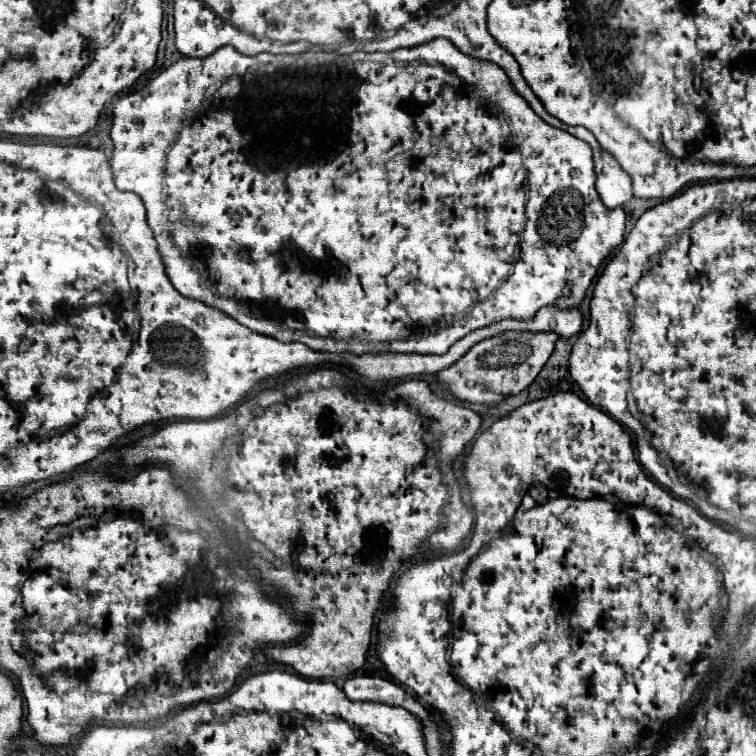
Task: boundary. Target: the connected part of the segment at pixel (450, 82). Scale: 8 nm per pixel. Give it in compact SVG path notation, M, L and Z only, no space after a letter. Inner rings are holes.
M435 38L435 40L429 40L429 42L425 42L425 44L421 44L421 46L413 46L413 48L397 48L397 50L393 50L393 52L389 52L389 54L385 54L385 56L389 56L389 58L391 58L391 60L393 60L393 62L407 62L407 64L379 64L379 60L363 60L363 52L359 52L359 54L351 54L351 56L339 56L339 54L335 54L335 52L333 52L333 54L327 54L327 52L313 52L313 50L311 50L311 52L305 52L305 54L299 54L299 56L279 56L279 64L251 64L251 68L247 68L247 56L243 56L243 54L239 54L239 52L237 52L237 50L235 50L235 48L231 48L231 46L223 46L223 48L219 48L219 50L217 50L217 52L215 52L215 54L211 54L211 56L207 56L207 58L187 58L187 56L185 56L185 58L181 58L181 60L177 60L177 62L175 62L175 64L173 64L173 66L169 66L169 68L167 68L167 70L163 70L163 72L161 72L161 74L159 74L159 76L157 76L157 78L153 78L153 80L151 80L151 82L149 82L149 84L147 84L147 86L145 86L145 88L143 88L143 90L137 90L137 92L133 92L133 94L125 94L125 96L121 96L121 98L119 98L119 100L117 100L117 104L115 104L115 108L113 108L113 128L111 128L111 140L113 140L113 158L111 158L111 168L113 168L113 180L115 180L115 186L117 186L117 188L119 188L119 190L123 190L123 192L133 192L133 194L137 194L137 196L141 196L141 200L143 200L143 204L145 204L145 208L147 208L147 224L149 224L149 226L151 226L151 228L153 228L153 236L155 236L155 240L157 240L157 250L159 250L159 254L161 254L161 260L163 260L163 264L165 264L165 272L167 272L167 278L169 278L169 282L171 282L171 284L173 284L173 286L175 286L175 290L179 290L179 292L181 292L181 294L183 294L183 296L189 296L189 298L195 298L195 300L201 300L201 302L205 302L205 304L209 304L209 306L213 306L213 308L219 308L219 310L223 310L223 312L225 312L225 314L229 314L229 316L233 316L233 318L235 318L235 320L239 320L239 322L241 322L241 324L243 324L243 326L247 326L247 328L251 328L251 330L255 330L255 332L259 332L259 334L265 334L265 336L271 336L271 338L277 338L277 340L281 340L281 342L295 342L295 340L299 340L299 342L303 342L303 344L307 344L307 346L309 346L309 348L313 348L313 350L329 350L329 352L355 352L355 354L363 354L363 352L375 352L375 354L379 354L379 352L405 352L405 354L409 354L409 352L415 352L415 354L445 354L445 352L447 352L447 350L449 350L449 346L451 346L451 344L453 344L453 342L457 342L457 340L459 340L459 338L463 338L463 336L467 336L467 334L469 334L469 332L471 332L471 330L477 330L477 328L483 328L483 326L487 326L487 324L493 324L493 322L497 322L497 320L503 320L503 318L517 318L517 320L529 320L529 318L533 318L533 316L535 316L535 312L537 312L537 310L539 310L539 308L541 308L541 306L547 306L547 304L553 304L553 302L559 302L559 298L563 298L563 294L561 294L561 292L563 292L563 288L565 288L565 284L573 284L573 292L571 292L571 302L569 302L569 306L573 306L573 304L581 304L581 302L583 302L583 298L585 298L585 292L587 292L587 288L589 288L589 284L591 284L591 282L593 282L593 278L595 278L595 276L597 276L597 272L599 272L599 266L601 266L601 262L603 262L603 260L607 260L607 258L609 258L609 256L611 256L611 254L613 254L613 250L615 250L615 248L617 248L617 246L619 246L619 244L621 244L621 242L623 242L623 234L625 234L625 212L623 212L623 208L615 208L615 210L611 210L611 208L607 208L607 206L605 206L605 204L603 204L603 202L601 202L601 200L599 200L599 194L597 194L597 192L595 192L595 170L593 170L593 158L591 158L591 148L589 148L589 146L587 146L587 144L585 144L585 142L583 142L583 140L577 140L577 138L575 138L575 136L571 136L571 134L567 134L567 132L565 132L565 130L559 130L559 128L553 128L553 126L549 126L549 124L547 124L547 122L543 122L543 120L541 120L541 118L539 118L539 116L537 116L537 114L535 114L535 112L533 112L533 110L531 110L531 106L529 106L529 104L527 104L527 100L523 100L523 98L521 98L521 96L519 96L519 94L517 94L517 92L515 92L515 88L513 88L513 84L511 84L511 80L509 80L509 76L507 76L507 74L505 74L505 72L503 72L503 70L501 70L501 68L499 68L499 66L497 66L497 64L491 64L491 62L485 62L485 60L475 60L475 58L473 58L473 56L467 56L467 54L463 54L463 52L459 52L459 48L455 48L455 46L453 46L453 44L451 44L451 42L449 42L449 40L445 40L445 38ZM247 74L249 74L249 100L257 100L257 98L259 98L259 100L263 100L263 104L259 104L259 108L255 108L255 110L247 110ZM217 82L223 82L223 84L219 84L219 88L213 88L213 90L211 90L211 92L209 92L209 94L207 94L207 102L205 102L205 104L203 104L203 108L205 108L205 110L203 110L203 114L199 114L199 116L197 116L197 118L195 118L195 120L193 120L193 122L191 122L191 124L185 124L185 126L183 126L183 122L185 122L185 118L187 118L187 116L191 116L191 114L193 114L193 110L195 110L195 108L197 108L197 106L199 106L199 104L201 104L201 102L203 102L203 100L205 100L205 92L207 92L207 90L209 90L209 88L211 88L211 86L215 86L215 84L217 84ZM165 160L167 160L167 172L165 172L165 174L167 174L167 176L165 176L165 184L167 184L167 202L165 202L165 204L167 204L167 216L163 216L163 212L165 212L165 204L163 204L163 168L165 168ZM171 234L175 234L175 244L179 244L179 248L183 248L183 246L181 246L181 240L187 240L187 242L191 242L191 244L203 244L203 246L207 246L207 248L209 248L209 254L207 254L207 256L203 256L203 258L205 258L205 260L201 260L201 262L203 262L203 264L197 264L197 266L203 266L203 268L205 268L205 272L207 272L207 276L203 276L203 274L201 274L201 273L202 273L202 272L201 272L201 271L199 271L199 270L195 270L195 268L193 268L193 262L195 262L195 260L197 260L197 258L193 258L193 260L187 260L187 258L191 258L191 256L193 256L193 254L191 254L191 252L193 252L193 250L191 250L191 248L189 248L189 246L187 246L187 252L185 252L185 254L187 254L187 256L183 256L183 252L181 252L181 250L179 250L179 248L177 248L177 246L175 246L175 244L173 244L173 240L171 240Z

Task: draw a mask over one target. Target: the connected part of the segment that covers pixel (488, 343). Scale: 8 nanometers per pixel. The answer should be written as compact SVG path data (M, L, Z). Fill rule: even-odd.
M503 332L493 338L485 338L479 344L475 344L461 360L457 360L453 366L441 370L437 374L439 382L445 384L459 400L465 402L499 402L503 396L519 394L525 390L547 358L551 356L555 342L559 336L555 332ZM473 384L481 386L485 392L473 392Z

